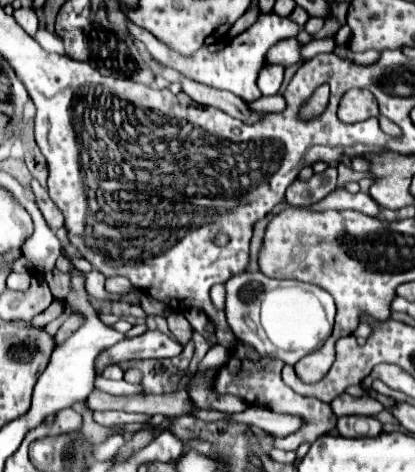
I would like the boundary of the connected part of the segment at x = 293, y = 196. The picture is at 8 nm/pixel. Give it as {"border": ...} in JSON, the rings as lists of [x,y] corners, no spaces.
{"border":[[[328,167],[322,173],[314,173],[308,181],[296,179],[286,191],[286,201],[292,207],[304,207],[324,199],[334,189],[336,189],[336,167]]]}

